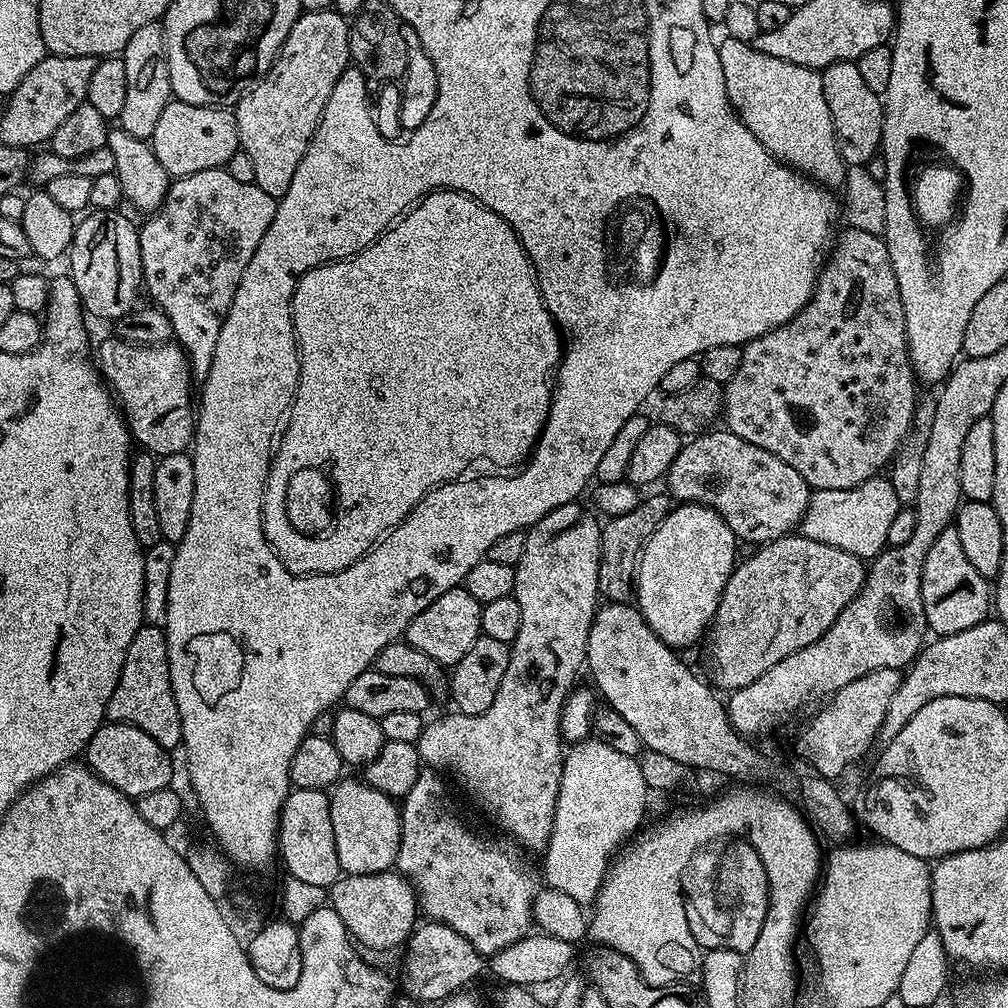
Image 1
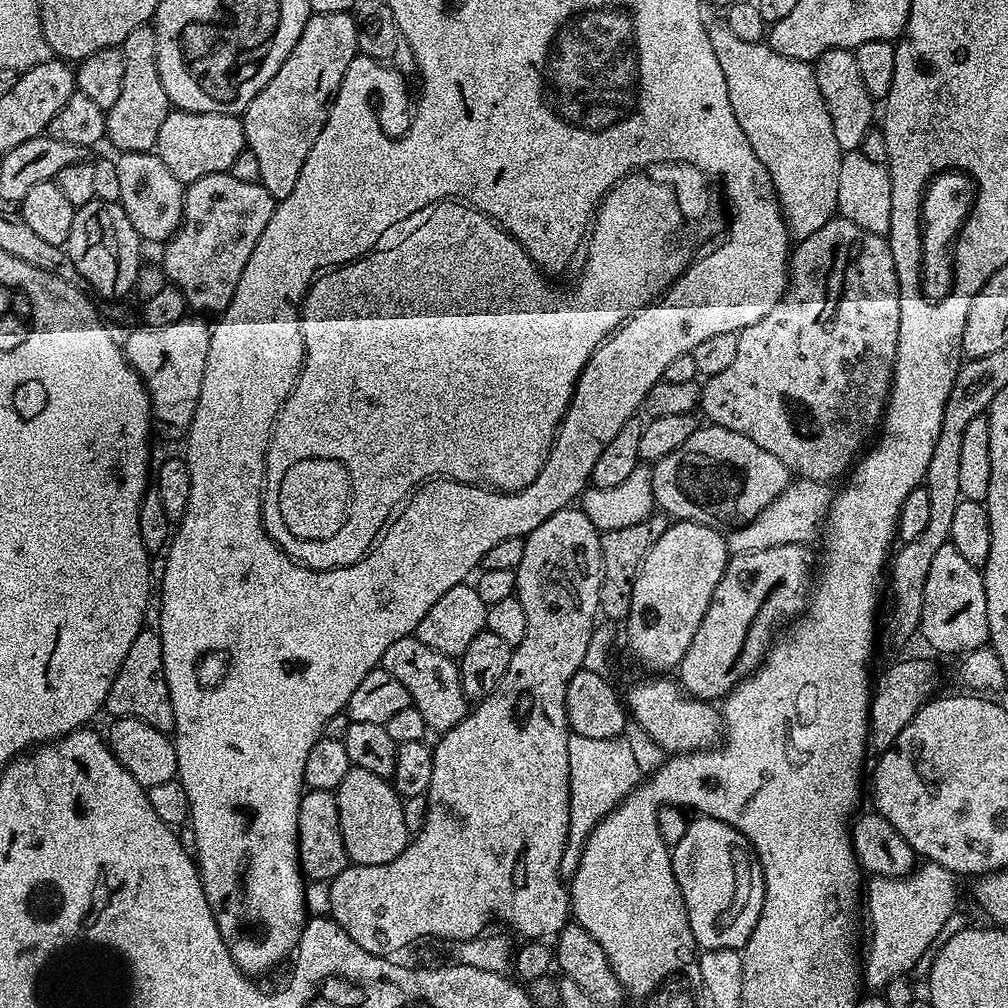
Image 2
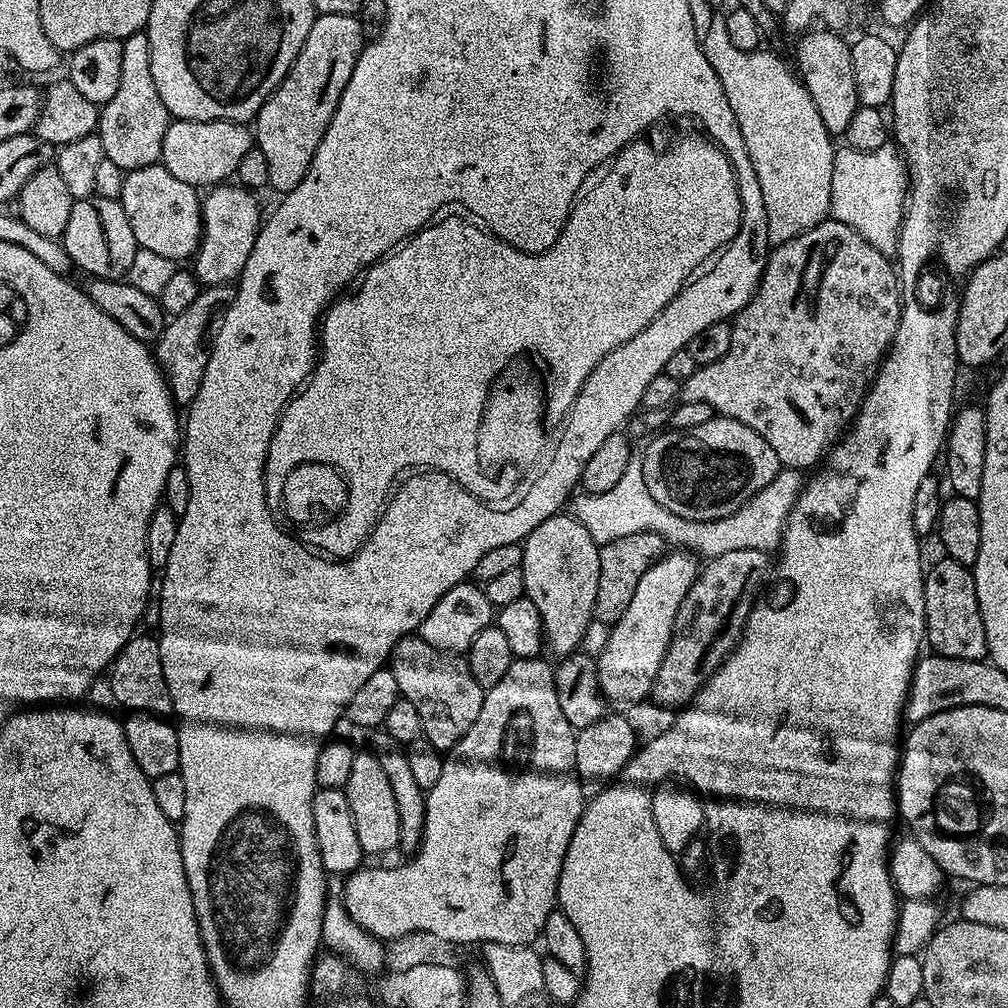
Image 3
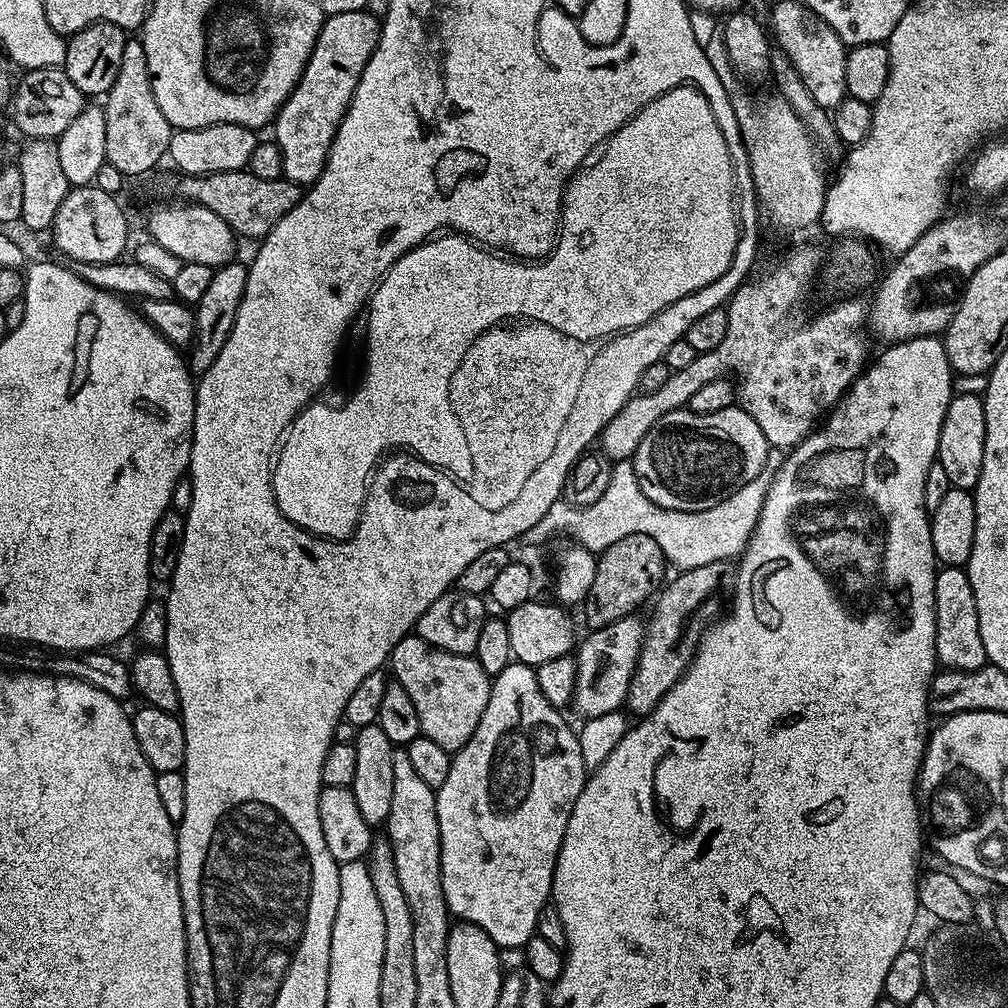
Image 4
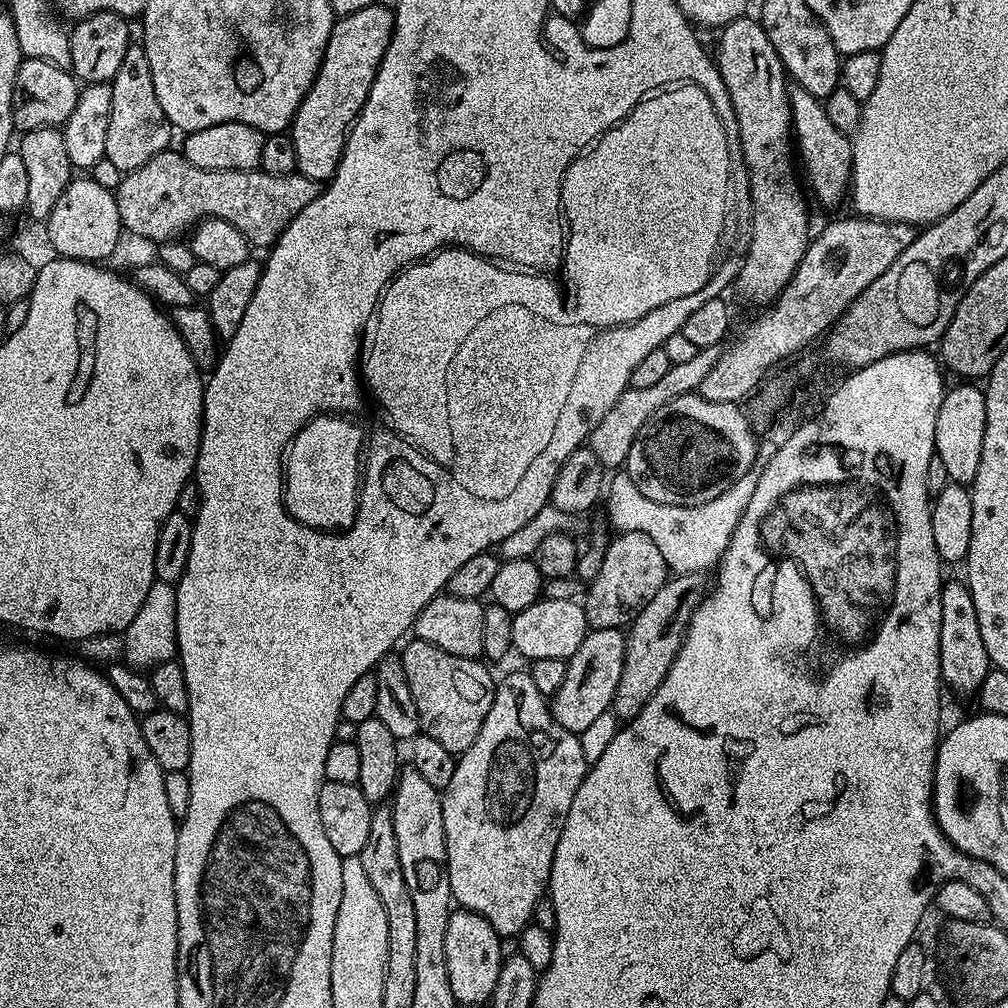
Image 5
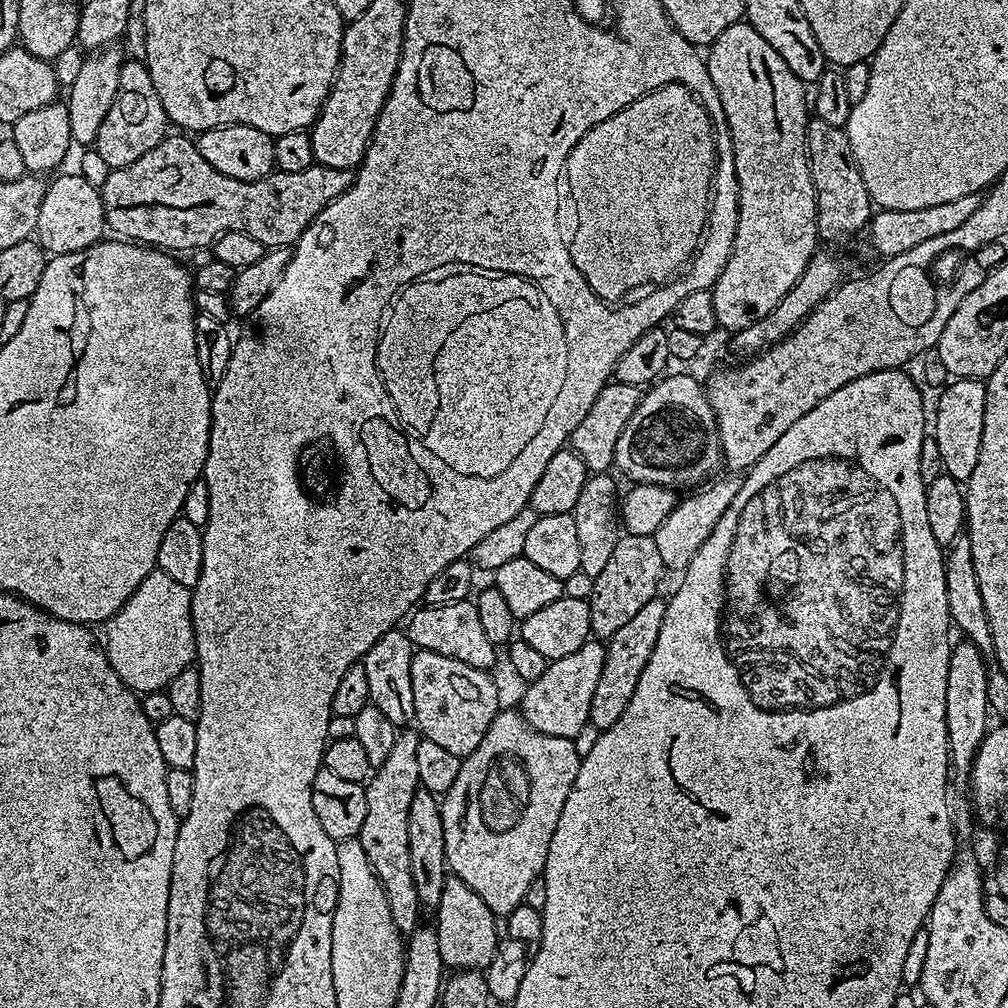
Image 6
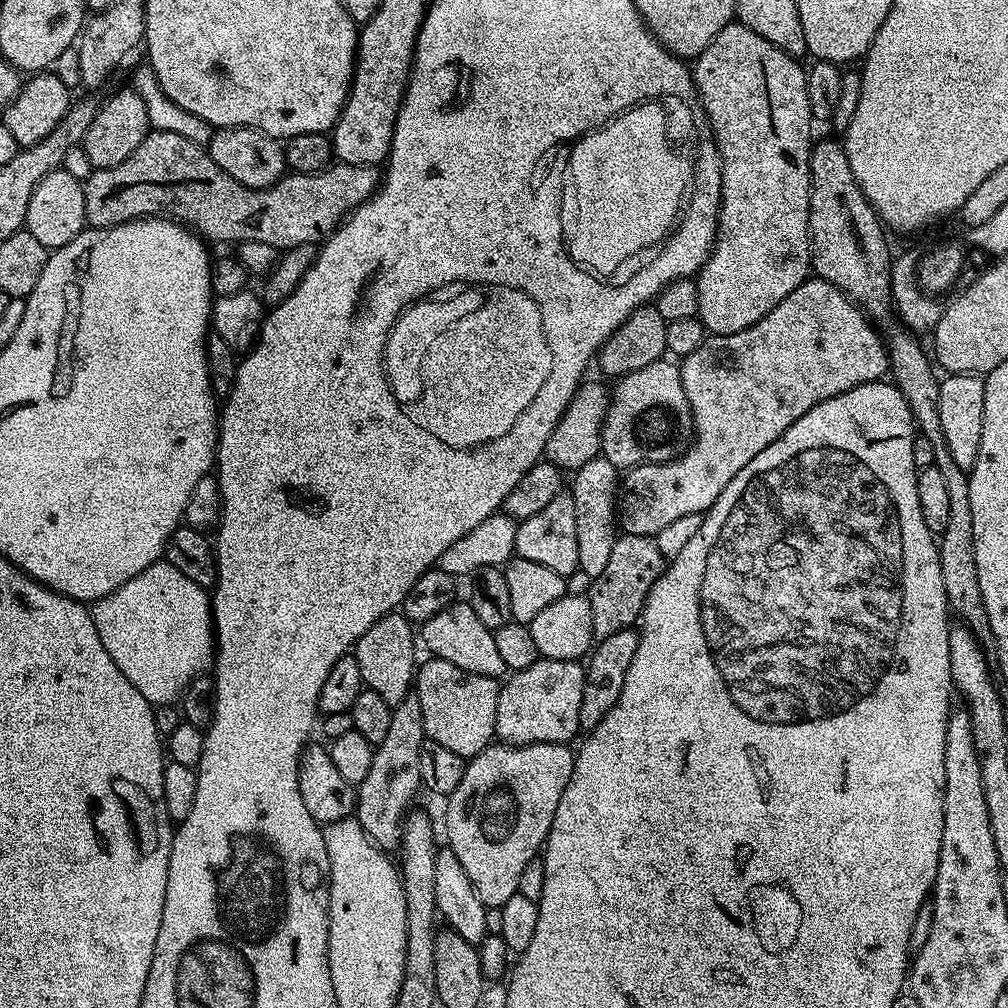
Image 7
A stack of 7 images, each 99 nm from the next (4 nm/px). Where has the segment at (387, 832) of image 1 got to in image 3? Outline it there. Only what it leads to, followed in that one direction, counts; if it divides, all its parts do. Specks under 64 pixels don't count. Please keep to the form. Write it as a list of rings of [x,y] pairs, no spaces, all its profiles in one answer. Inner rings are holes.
[[[357,751],[354,758],[354,766],[350,769],[348,780],[342,786],[346,798],[350,802],[350,814],[354,814],[354,826],[358,830],[358,844],[369,857],[380,856],[383,852],[388,852],[400,848],[400,827],[398,826],[398,802],[394,802],[394,790],[390,787],[390,782],[386,779],[386,773],[382,770],[382,762],[373,756],[371,751]]]

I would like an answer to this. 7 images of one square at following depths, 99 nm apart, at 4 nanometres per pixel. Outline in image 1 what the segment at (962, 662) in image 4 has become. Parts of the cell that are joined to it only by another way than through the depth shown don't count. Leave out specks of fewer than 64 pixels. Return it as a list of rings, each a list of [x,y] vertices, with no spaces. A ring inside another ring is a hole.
[[[954,526],[942,530],[938,534],[938,539],[934,546],[926,554],[926,562],[922,566],[922,602],[926,610],[926,622],[929,629],[937,637],[958,634],[962,630],[970,630],[970,626],[978,626],[983,620],[990,616],[990,584],[978,570],[974,570],[974,565],[966,559],[966,554],[962,551],[962,542],[958,539],[958,530]]]

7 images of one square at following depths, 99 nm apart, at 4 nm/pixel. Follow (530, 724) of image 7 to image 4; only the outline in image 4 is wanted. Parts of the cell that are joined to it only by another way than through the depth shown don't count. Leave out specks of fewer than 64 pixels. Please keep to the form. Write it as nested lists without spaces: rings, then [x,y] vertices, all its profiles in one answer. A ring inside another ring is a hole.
[[[639,615],[623,616],[618,622],[610,622],[610,626],[593,628],[587,634],[588,641],[579,645],[576,657],[576,694],[574,697],[574,708],[581,712],[581,717],[587,718],[598,714],[610,714],[619,712],[625,707],[630,690],[632,675],[636,669],[636,663],[640,657],[640,651],[644,645],[646,633],[645,621],[639,620]]]

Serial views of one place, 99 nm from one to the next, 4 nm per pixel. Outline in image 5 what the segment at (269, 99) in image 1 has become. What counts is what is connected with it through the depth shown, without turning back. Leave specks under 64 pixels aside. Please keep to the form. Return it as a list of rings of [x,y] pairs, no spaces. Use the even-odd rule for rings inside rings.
[[[379,2],[366,6],[366,10],[341,16],[333,23],[330,42],[326,42],[318,74],[302,98],[290,125],[296,172],[299,175],[317,182],[331,181],[344,153],[348,131],[352,129],[352,124],[370,94],[378,66],[390,46],[395,25],[393,9],[384,8]]]

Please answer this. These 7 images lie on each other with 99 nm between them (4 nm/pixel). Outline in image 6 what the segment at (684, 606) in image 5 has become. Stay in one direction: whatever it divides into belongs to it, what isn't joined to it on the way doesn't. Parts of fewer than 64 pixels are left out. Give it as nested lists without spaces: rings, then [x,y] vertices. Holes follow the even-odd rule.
[[[657,598],[646,602],[626,626],[620,627],[614,635],[607,637],[604,653],[606,662],[602,662],[602,675],[598,677],[598,686],[594,690],[594,698],[590,702],[588,722],[591,727],[603,730],[614,726],[618,718],[622,718],[622,710],[626,710],[626,702],[634,698],[634,690],[638,686],[638,678],[642,678],[642,670],[646,670],[646,662],[650,662],[650,654],[654,654],[654,642],[658,642],[658,630],[662,630],[662,618],[666,614],[666,603]]]

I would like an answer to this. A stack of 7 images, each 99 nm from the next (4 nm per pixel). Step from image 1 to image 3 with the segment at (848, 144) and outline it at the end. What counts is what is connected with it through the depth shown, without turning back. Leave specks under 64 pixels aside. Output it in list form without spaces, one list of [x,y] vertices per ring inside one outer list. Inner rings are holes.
[[[813,28],[803,33],[796,44],[796,60],[794,68],[800,81],[806,86],[810,98],[814,98],[814,106],[822,117],[822,126],[833,138],[843,137],[846,126],[850,126],[850,118],[854,118],[860,99],[854,90],[854,68],[852,66],[852,49],[849,41],[839,32],[827,32],[824,28]]]

